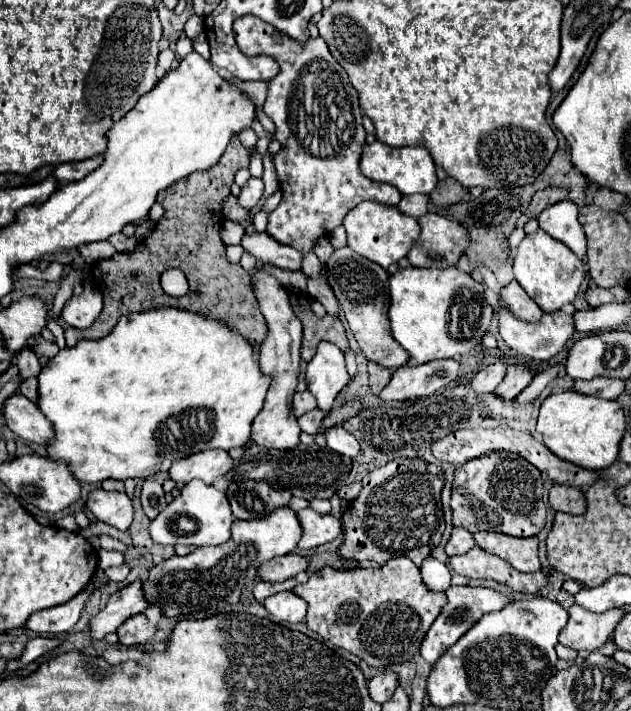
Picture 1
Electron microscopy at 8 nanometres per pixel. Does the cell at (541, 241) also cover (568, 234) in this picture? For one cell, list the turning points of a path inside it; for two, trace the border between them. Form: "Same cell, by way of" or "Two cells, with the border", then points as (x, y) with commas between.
Two cells, with the border (540, 228), (547, 231), (548, 235), (551, 235), (554, 239), (558, 239), (558, 241), (570, 247), (578, 256), (578, 259), (586, 265)

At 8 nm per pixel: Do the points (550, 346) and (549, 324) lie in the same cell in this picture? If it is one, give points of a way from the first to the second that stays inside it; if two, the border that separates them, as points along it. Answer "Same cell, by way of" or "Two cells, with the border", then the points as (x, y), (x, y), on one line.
Same cell, by way of (554, 335)

